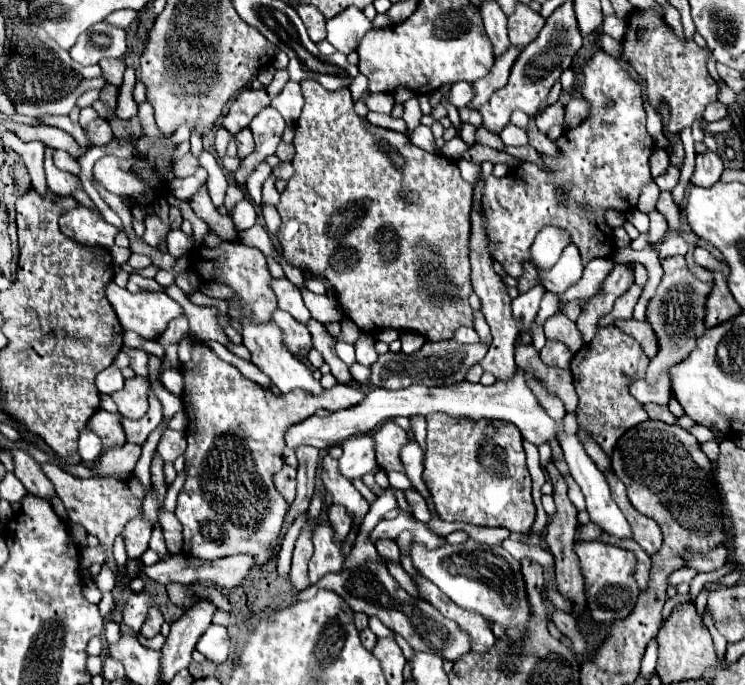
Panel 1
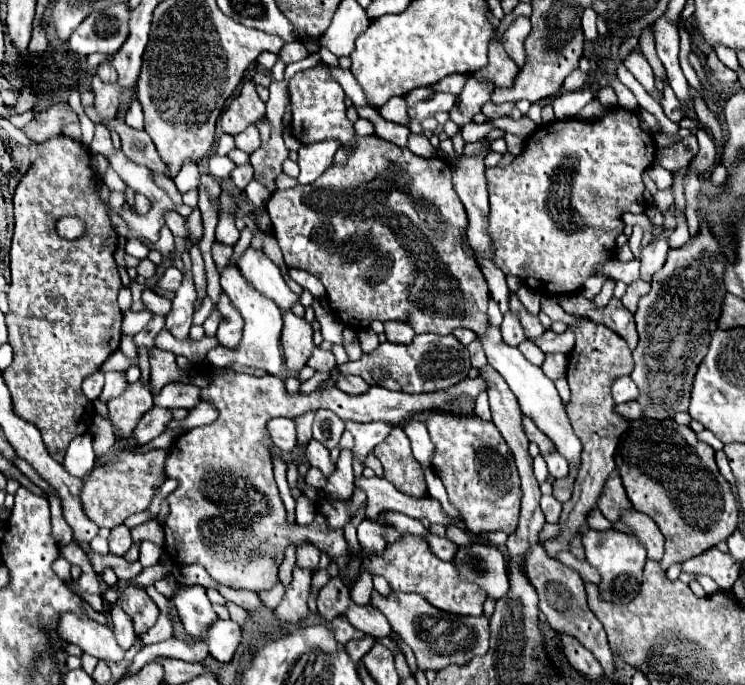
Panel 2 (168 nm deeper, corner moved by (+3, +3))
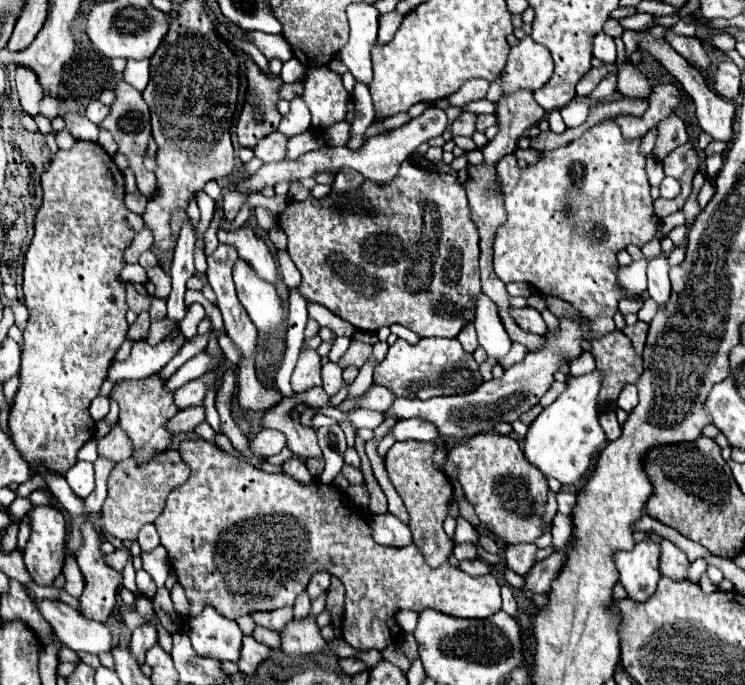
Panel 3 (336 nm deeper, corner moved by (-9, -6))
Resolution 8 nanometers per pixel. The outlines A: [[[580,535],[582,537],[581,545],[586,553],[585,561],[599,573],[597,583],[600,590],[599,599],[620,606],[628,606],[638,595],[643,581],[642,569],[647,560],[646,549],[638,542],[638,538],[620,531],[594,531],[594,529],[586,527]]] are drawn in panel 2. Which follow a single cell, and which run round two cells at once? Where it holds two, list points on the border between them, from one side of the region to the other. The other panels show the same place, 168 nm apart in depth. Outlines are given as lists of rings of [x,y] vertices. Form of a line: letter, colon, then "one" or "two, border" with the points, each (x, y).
A: one

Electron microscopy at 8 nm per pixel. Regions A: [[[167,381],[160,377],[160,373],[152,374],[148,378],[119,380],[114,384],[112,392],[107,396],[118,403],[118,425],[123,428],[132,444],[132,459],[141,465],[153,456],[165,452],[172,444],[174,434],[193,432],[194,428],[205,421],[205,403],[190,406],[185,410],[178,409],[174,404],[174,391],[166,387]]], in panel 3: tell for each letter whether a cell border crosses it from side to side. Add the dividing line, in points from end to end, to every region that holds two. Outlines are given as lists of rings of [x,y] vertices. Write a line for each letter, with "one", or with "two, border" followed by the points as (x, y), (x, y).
A: two, border (178, 410), (166, 422), (166, 426), (174, 433)

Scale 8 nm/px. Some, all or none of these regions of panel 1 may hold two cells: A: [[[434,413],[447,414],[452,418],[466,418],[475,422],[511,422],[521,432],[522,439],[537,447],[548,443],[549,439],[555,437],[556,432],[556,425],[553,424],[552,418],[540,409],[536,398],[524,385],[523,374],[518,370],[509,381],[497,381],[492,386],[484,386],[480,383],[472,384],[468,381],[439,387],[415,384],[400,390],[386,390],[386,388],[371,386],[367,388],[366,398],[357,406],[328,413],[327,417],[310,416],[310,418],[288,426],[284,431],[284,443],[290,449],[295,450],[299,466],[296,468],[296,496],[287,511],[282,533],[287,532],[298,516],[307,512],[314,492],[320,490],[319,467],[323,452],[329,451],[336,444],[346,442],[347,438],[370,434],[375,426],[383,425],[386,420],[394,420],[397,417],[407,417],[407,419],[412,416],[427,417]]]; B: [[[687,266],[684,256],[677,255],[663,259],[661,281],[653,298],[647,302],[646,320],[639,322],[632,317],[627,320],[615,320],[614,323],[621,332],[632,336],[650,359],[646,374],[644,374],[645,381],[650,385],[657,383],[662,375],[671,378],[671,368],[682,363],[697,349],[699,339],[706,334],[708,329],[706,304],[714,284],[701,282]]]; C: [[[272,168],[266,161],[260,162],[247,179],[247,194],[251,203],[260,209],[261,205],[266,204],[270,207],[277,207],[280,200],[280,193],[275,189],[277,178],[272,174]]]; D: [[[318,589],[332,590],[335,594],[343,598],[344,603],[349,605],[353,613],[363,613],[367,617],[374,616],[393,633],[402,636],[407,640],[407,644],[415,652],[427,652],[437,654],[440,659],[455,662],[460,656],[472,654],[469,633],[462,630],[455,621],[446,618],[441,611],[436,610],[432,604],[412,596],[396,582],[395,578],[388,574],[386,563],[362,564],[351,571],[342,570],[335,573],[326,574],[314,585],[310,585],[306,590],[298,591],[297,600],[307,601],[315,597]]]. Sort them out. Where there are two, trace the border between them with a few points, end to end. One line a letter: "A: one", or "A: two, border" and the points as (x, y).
A: two, border (294, 449), (299, 445), (307, 444), (314, 446), (322, 452)
B: two, border (646, 320), (655, 336), (657, 346), (656, 351), (649, 358)
C: two, border (271, 174), (261, 184), (261, 199), (264, 202)
D: one

